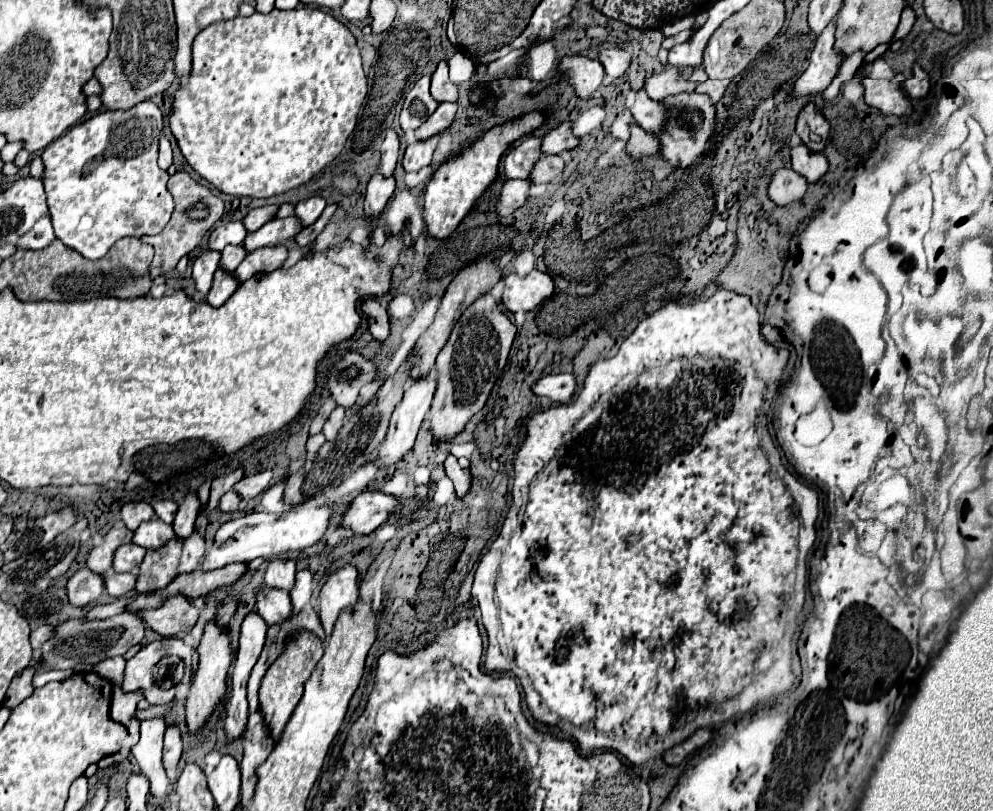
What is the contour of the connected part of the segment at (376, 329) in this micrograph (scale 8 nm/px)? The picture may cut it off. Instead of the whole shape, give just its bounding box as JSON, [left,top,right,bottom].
[361,298,389,342]

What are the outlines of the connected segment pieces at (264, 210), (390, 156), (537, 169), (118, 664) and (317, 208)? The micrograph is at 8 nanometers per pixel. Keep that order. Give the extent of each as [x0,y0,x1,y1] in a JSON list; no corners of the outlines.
[[243,206,277,232],[379,130,399,178],[529,156,563,184],[93,656,126,685],[293,198,327,228]]

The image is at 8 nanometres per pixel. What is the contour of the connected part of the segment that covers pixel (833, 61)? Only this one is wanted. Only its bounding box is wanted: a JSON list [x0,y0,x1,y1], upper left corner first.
[793,20,845,96]

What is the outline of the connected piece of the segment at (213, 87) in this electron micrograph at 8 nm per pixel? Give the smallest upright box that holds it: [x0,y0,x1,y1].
[169,8,367,198]

